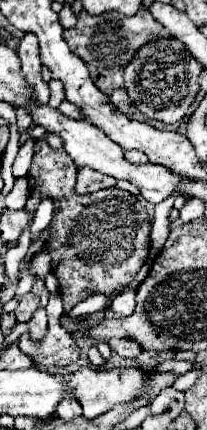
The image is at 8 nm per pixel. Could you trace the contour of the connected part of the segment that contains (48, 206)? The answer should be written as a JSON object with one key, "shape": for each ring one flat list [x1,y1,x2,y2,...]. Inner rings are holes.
{"shape":[[50,198,42,199,36,214,34,214,34,222,32,222,32,236,36,236,42,228,46,228,52,220,52,214,54,214,54,204]]}

